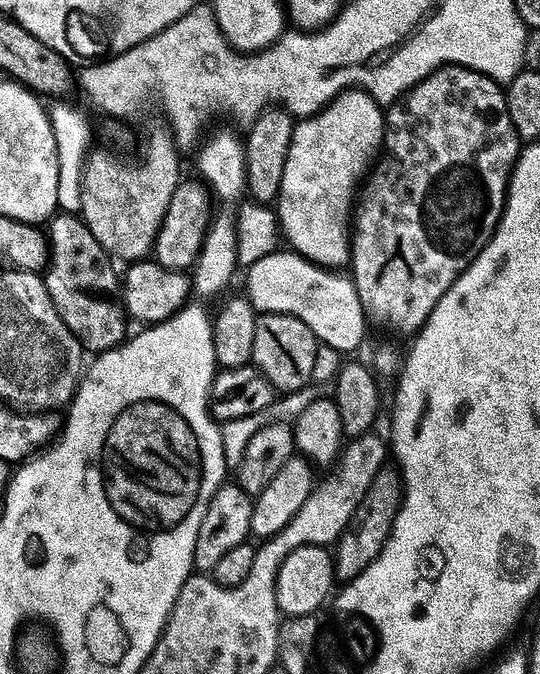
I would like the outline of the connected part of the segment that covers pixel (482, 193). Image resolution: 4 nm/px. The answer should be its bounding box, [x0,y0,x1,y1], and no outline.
[350,66,522,338]

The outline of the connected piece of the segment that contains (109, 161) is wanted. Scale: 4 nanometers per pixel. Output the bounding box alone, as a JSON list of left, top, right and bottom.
[82,127,182,264]

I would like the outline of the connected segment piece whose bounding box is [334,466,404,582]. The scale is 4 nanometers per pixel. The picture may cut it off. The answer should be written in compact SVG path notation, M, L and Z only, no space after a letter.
M385 466L378 474L378 478L374 478L370 490L366 490L366 498L362 498L354 518L348 523L348 529L343 532L335 545L334 559L336 561L337 581L351 582L356 580L380 557L390 538L403 500L404 482L399 467Z

